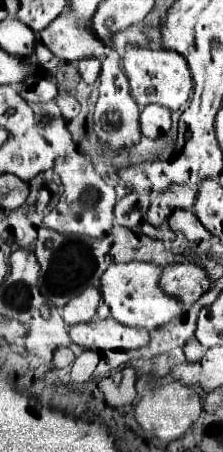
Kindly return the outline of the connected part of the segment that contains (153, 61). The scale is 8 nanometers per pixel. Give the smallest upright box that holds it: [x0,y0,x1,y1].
[123,47,193,111]

